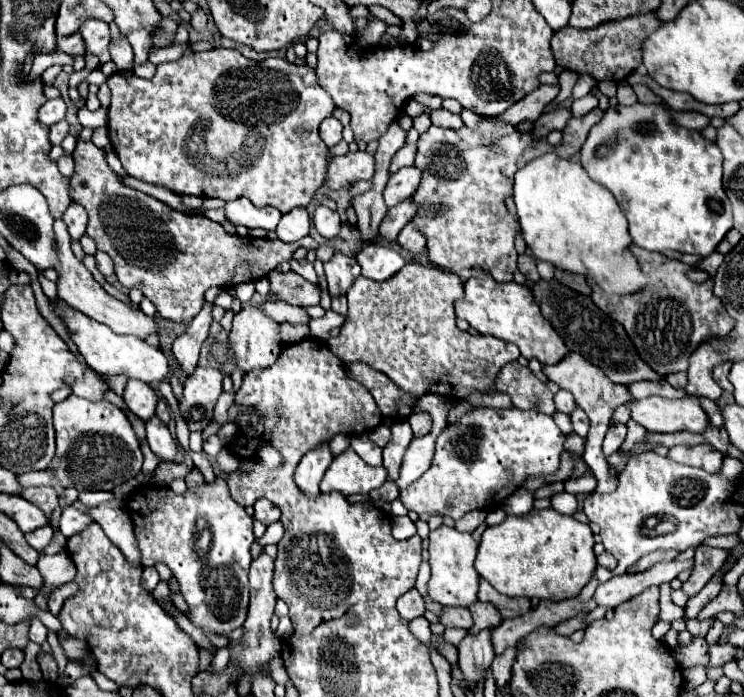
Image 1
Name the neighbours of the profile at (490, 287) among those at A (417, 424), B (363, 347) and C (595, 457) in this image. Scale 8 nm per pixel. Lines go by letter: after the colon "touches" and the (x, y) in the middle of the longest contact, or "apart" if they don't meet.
A: apart
B: touches (502, 340)
C: touches (557, 362)

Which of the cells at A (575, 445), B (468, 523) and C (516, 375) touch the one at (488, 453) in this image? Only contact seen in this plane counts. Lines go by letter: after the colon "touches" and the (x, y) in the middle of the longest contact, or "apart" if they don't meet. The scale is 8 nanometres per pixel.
A: touches (563, 443)
B: touches (471, 511)
C: touches (532, 409)

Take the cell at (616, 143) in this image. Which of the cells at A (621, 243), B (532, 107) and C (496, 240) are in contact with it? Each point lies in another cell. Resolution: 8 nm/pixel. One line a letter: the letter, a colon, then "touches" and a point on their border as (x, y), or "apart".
A: touches (612, 195)
B: apart
C: touches (589, 131)

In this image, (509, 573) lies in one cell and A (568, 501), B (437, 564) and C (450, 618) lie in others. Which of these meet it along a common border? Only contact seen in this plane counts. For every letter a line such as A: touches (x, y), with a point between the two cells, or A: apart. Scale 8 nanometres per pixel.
A: touches (560, 512)
B: touches (474, 561)
C: apart

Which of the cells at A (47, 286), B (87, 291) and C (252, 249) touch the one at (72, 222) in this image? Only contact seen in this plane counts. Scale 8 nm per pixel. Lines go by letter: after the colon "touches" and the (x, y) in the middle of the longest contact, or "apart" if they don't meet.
A: apart
B: touches (67, 229)
C: touches (84, 211)

